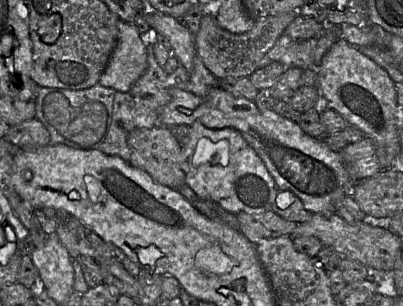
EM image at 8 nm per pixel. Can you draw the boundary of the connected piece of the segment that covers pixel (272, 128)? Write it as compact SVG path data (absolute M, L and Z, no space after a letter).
M219 86L210 89L205 97L199 97L178 88L171 89L170 95L170 102L160 110L160 125L171 128L182 124L190 126L194 122L199 122L209 129L232 128L238 131L260 156L277 188L291 191L302 201L305 209L312 214L332 215L336 213L337 201L352 193L356 182L351 178L341 152L330 149L322 139L311 137L292 120L280 116L272 110L259 109L253 100L236 98Z

